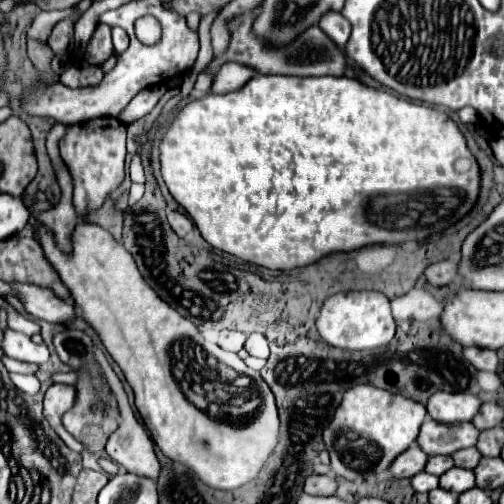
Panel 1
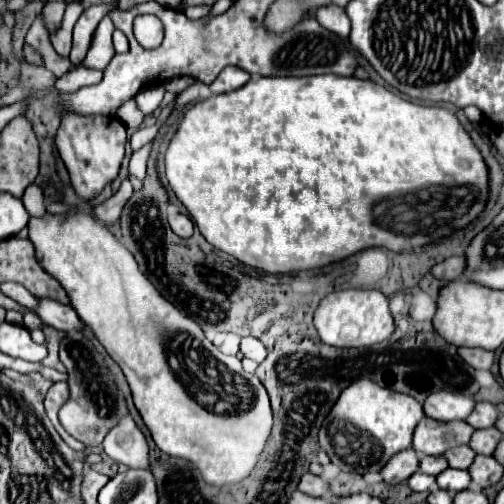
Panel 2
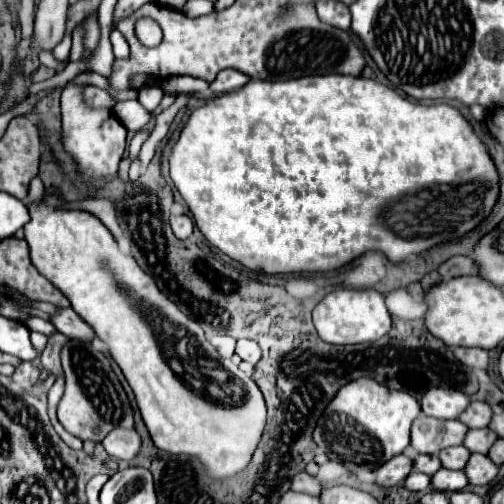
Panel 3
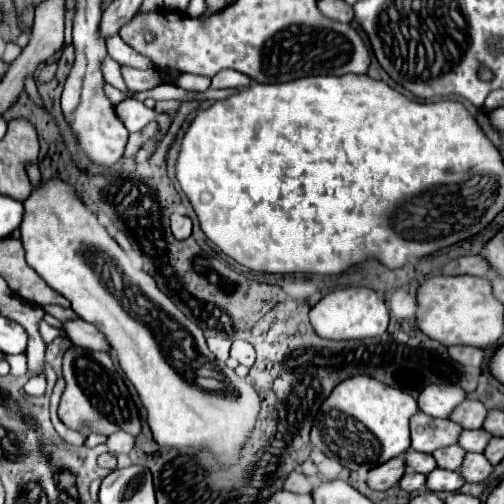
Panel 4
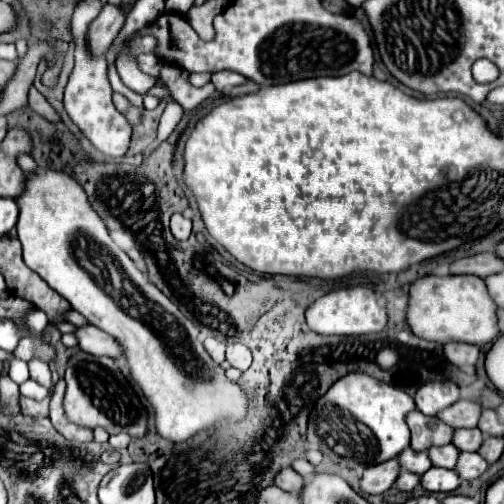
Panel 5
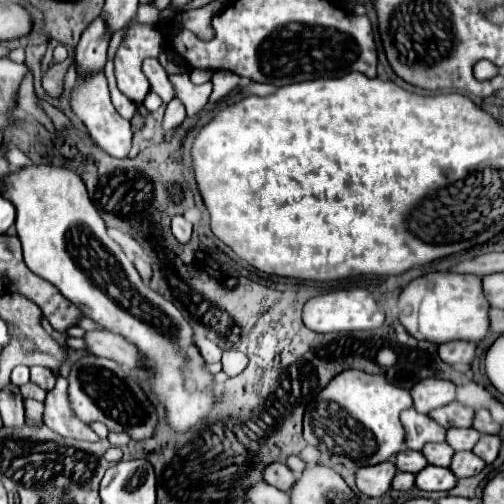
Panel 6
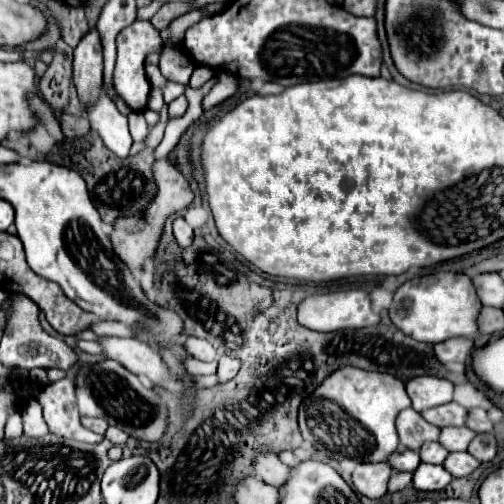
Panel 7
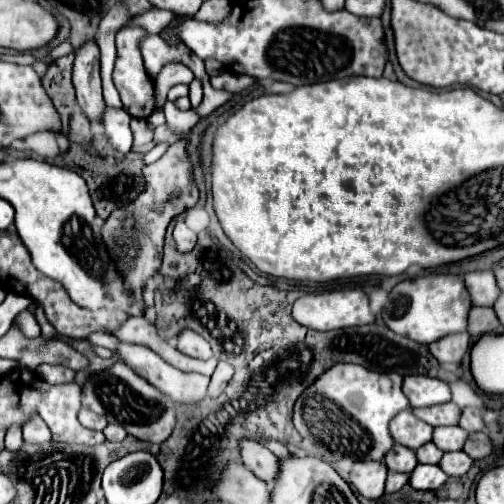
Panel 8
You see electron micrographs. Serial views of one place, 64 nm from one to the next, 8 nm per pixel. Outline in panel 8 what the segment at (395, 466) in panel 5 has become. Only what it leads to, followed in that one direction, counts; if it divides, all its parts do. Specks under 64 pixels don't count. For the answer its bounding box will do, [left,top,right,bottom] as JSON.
[350,462,388,498]

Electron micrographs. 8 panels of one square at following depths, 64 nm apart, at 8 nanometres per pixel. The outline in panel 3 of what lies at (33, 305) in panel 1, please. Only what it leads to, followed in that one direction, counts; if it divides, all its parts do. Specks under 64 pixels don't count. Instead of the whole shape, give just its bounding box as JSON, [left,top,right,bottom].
[50,308,94,340]

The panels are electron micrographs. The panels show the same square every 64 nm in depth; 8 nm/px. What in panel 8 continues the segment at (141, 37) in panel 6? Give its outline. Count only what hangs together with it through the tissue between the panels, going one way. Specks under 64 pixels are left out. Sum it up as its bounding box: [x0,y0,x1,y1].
[114,26,154,118]

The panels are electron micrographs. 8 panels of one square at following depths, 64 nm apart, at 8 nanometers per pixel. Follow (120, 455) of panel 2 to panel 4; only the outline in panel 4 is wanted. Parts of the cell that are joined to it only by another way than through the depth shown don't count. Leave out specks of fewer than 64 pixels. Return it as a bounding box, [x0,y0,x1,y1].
[106,430,136,456]

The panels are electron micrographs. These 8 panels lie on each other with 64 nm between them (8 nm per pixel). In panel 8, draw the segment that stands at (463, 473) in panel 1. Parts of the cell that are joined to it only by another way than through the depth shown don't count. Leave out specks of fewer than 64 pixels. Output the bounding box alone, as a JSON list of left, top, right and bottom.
[408,464,448,490]

